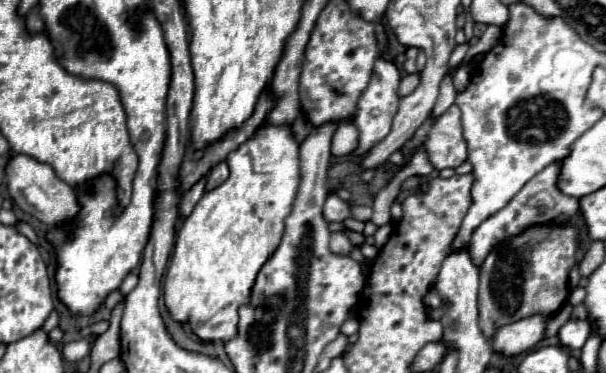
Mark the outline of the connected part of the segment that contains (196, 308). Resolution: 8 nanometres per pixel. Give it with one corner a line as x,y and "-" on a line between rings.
263,123
253,137
227,155
227,165
231,171
229,179
213,191
207,191
177,231
177,253
173,249
171,263
165,273
165,305
173,319
179,323
189,319
189,323
193,323
193,331
197,331
201,339
223,343
237,335
237,309
239,305
249,303
253,279
279,247
285,231
285,217
291,211
299,187
299,143
295,141
293,127
285,123

